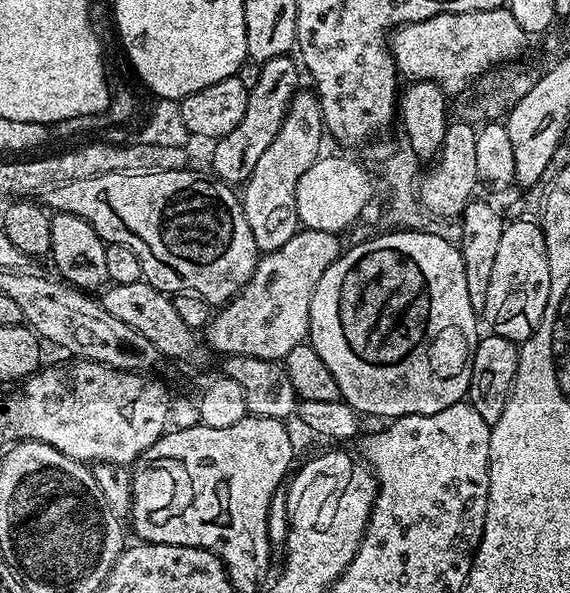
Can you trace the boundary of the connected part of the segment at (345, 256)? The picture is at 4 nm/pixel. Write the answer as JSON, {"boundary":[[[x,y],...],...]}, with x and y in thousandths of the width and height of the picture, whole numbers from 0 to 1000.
{"boundary":[[[675,390],[661,396],[654,405],[639,405],[633,411],[621,413],[612,425],[611,420],[598,423],[595,435],[572,455],[572,462],[565,462],[551,489],[551,503],[544,509],[540,573],[547,587],[558,590],[558,604],[572,610],[579,631],[586,631],[586,644],[593,644],[596,673],[607,676],[625,695],[640,703],[681,702],[679,705],[768,698],[768,691],[782,691],[782,685],[796,685],[819,669],[832,590],[846,565],[839,530],[832,516],[825,516],[825,494],[818,491],[818,455],[811,449],[811,428],[802,413],[739,390]]]}

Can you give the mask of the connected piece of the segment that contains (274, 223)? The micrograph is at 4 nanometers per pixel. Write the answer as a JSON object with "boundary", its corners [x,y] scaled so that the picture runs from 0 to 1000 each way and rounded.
{"boundary":[[[521,153],[481,239],[467,246],[460,266],[453,266],[453,275],[446,278],[446,293],[439,293],[439,300],[425,312],[432,374],[439,374],[439,395],[446,395],[446,408],[458,427],[479,425],[488,422],[488,415],[502,415],[502,408],[509,408],[509,401],[516,401],[516,395],[526,390],[530,379],[523,347],[518,346],[518,320],[530,293],[565,263],[561,241],[572,236],[572,218],[561,164],[553,153],[533,153]]]}

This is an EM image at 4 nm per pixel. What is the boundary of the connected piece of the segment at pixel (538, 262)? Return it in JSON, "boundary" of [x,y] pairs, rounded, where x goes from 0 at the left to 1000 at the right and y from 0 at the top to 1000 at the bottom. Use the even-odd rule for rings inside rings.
{"boundary":[[[933,368],[893,369],[881,388],[860,460],[860,484],[853,489],[853,516],[846,528],[847,545],[863,551],[858,555],[865,567],[923,575],[951,543],[963,503],[965,442],[958,428],[953,383]]]}

